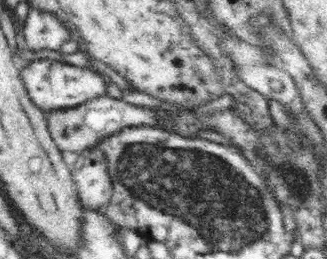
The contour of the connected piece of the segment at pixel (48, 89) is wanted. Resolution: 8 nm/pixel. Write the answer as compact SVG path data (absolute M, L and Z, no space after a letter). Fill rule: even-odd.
M39 59L30 62L26 68L21 70L21 77L30 99L45 113L74 108L93 98L108 95L108 86L100 73L54 60Z

